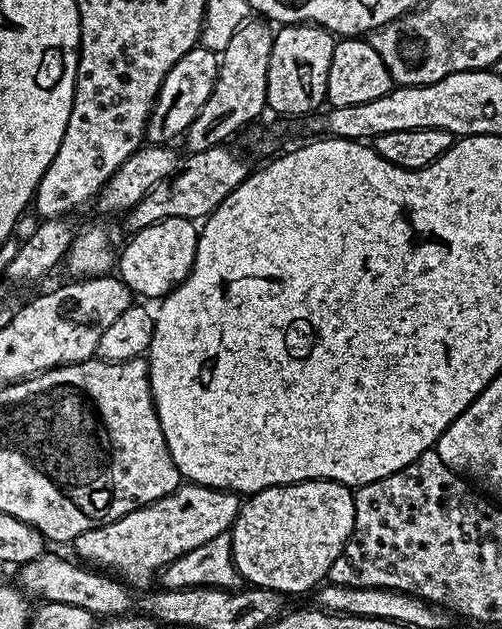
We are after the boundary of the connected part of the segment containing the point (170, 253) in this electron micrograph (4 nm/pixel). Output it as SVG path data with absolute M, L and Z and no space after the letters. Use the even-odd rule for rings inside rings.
M164 218L152 226L144 226L144 230L129 237L126 249L117 257L117 275L130 287L135 297L167 296L192 270L198 245L198 229L199 225L195 221L184 218Z

